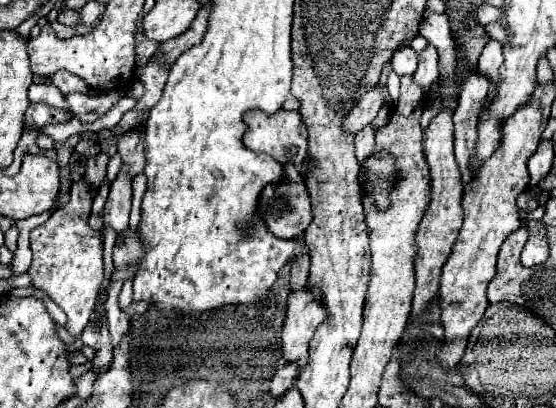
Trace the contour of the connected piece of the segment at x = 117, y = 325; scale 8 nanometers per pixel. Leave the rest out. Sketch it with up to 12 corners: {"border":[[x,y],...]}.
{"border":[[123,282],[109,288],[105,312],[113,350],[129,332],[129,316],[117,306]]}

